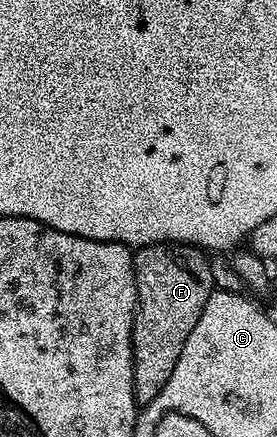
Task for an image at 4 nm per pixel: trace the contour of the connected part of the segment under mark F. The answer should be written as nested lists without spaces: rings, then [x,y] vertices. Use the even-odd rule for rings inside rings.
[[[178,243],[144,245],[136,248],[133,256],[139,303],[135,310],[135,322],[131,332],[131,350],[133,351],[135,399],[140,406],[145,406],[157,396],[161,387],[165,387],[169,375],[173,375],[173,367],[177,367],[177,359],[181,356],[181,347],[185,347],[193,327],[197,327],[197,319],[201,319],[201,311],[205,311],[205,303],[211,298],[215,284],[213,275],[210,274],[210,256],[196,246]]]

